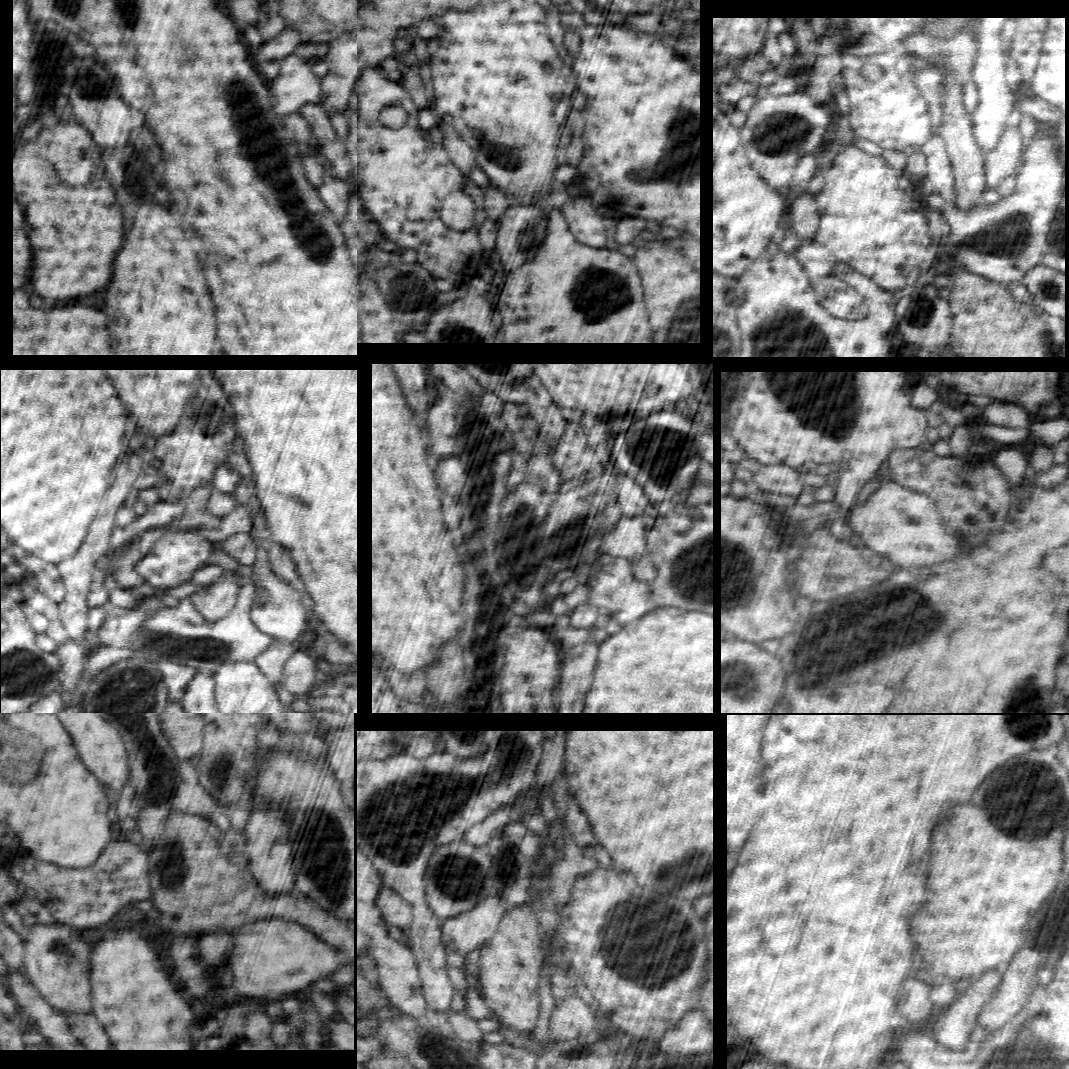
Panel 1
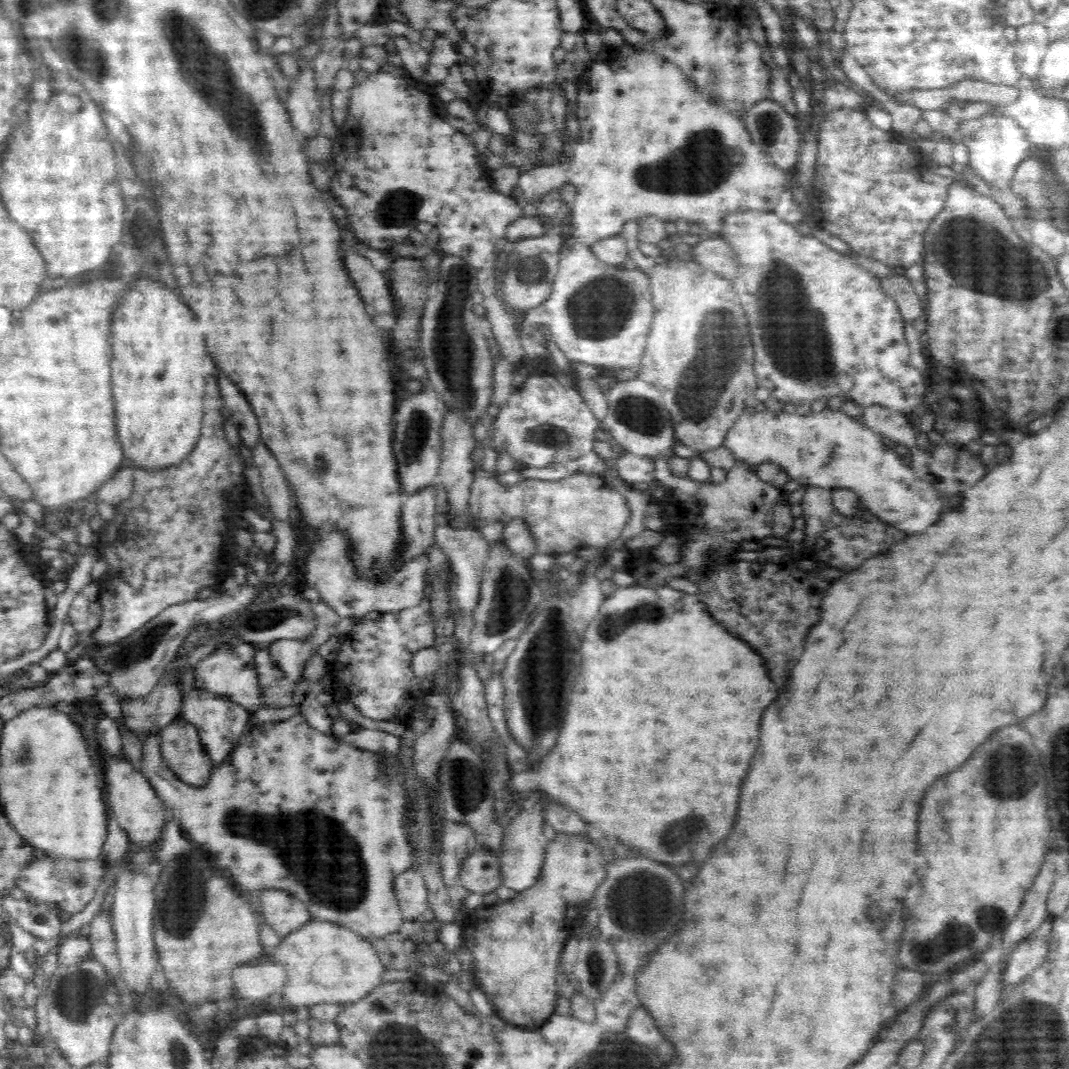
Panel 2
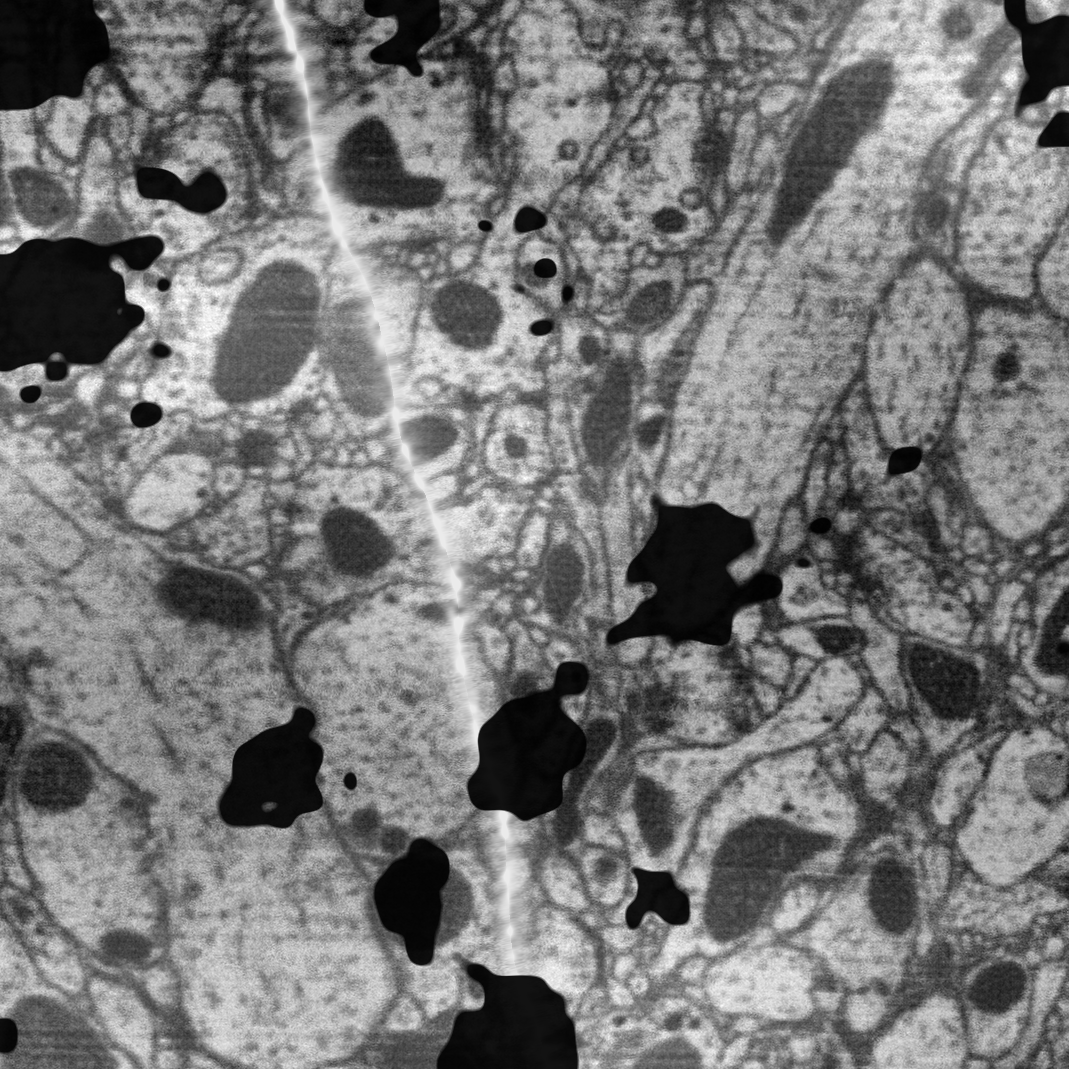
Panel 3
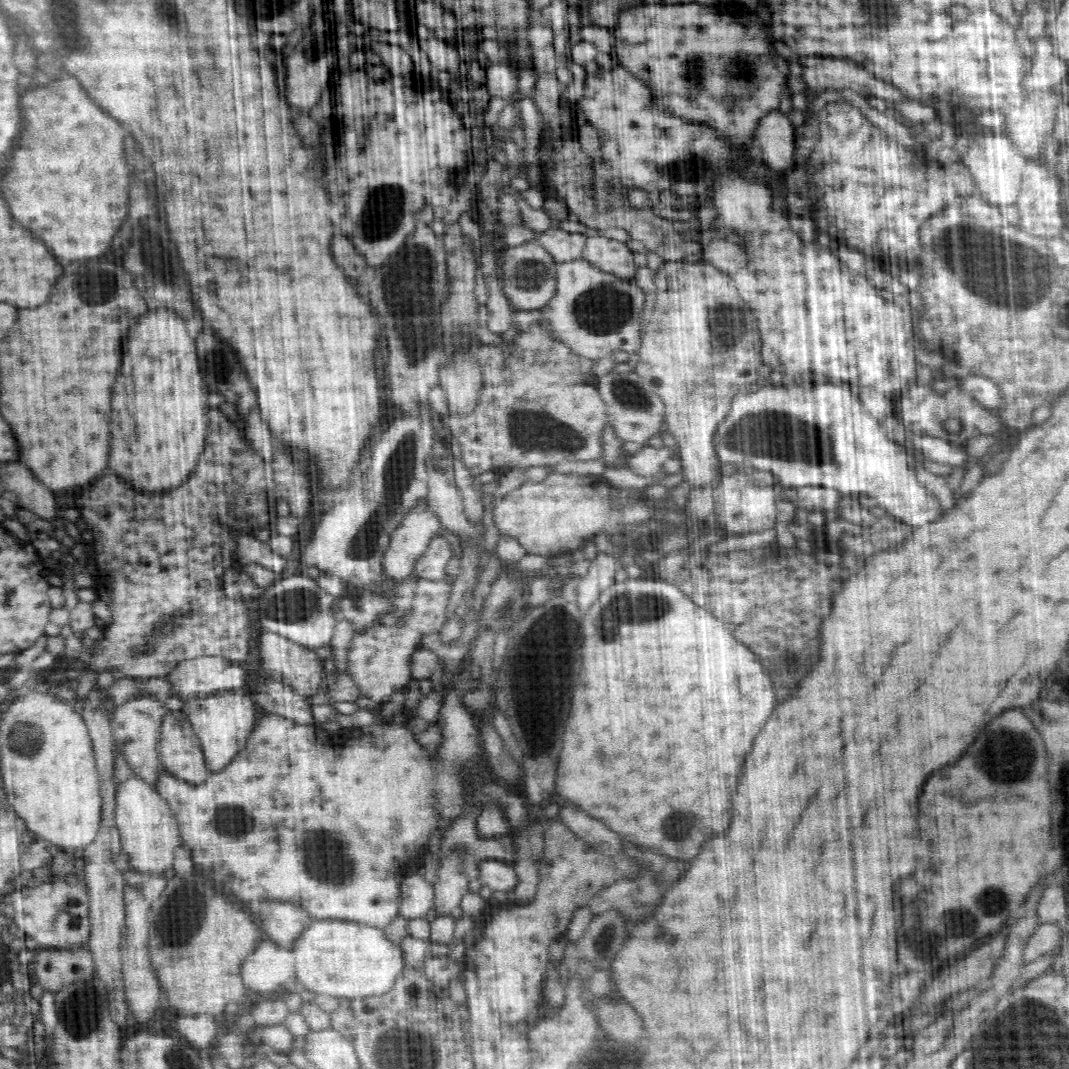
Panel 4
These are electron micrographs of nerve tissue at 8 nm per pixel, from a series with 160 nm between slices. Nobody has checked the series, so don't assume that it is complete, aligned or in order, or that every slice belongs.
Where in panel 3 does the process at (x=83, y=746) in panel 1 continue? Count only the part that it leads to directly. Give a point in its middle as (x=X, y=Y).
(x=961, y=773)

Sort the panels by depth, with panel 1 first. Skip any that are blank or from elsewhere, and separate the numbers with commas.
1, 3, 2, 4

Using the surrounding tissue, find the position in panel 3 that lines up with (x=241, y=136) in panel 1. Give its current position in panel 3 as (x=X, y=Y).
(x=842, y=147)

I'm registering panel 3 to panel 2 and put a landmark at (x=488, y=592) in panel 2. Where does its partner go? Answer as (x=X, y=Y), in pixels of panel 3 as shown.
(x=582, y=601)

